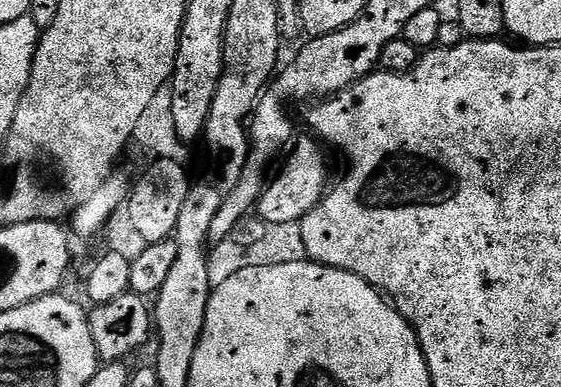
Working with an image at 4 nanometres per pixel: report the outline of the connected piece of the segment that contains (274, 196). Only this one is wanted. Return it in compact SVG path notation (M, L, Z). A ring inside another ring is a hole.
M309 137L303 138L301 142L298 140L292 146L293 154L291 149L288 156L284 158L285 166L278 173L276 170L275 176L266 184L260 199L257 200L256 216L266 225L300 222L306 213L310 213L320 203L327 192L331 176L329 177L329 169L325 166L325 153L321 150L323 145L320 140Z

